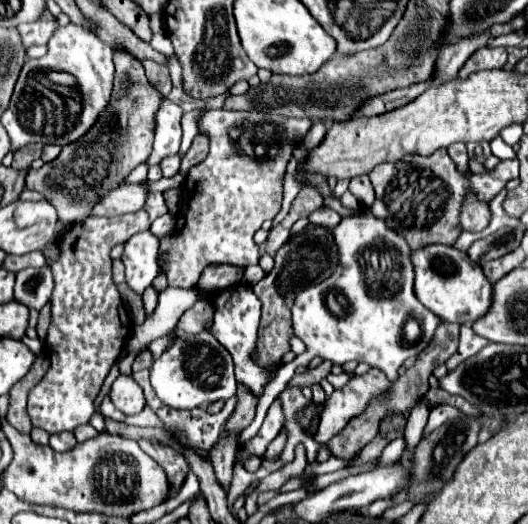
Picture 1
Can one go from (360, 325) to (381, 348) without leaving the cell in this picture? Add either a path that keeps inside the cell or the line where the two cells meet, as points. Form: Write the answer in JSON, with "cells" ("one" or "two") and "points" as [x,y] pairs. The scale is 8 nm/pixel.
{"cells":"one","points":[[374,334]]}

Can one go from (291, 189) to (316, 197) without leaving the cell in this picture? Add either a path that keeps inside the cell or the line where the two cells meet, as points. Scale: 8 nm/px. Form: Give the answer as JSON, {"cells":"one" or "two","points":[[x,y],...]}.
{"cells":"two","points":[[280,225],[280,222],[288,216],[292,202],[298,196],[298,192],[300,192],[301,185]]}

